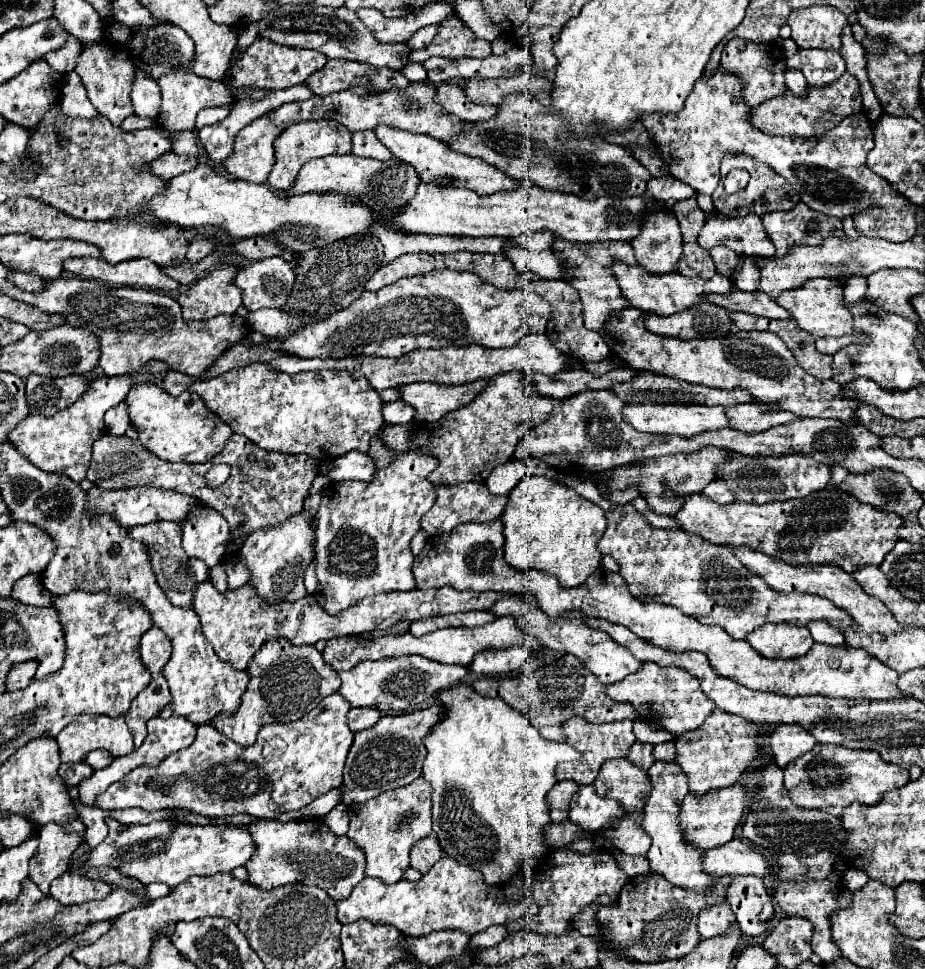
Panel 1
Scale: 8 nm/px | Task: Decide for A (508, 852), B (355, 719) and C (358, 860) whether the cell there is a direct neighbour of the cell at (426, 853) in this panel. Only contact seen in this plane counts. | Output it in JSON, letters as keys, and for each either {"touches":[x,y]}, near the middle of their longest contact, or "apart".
{"A":{"touches":[439,843]},"B":"apart","C":"apart"}

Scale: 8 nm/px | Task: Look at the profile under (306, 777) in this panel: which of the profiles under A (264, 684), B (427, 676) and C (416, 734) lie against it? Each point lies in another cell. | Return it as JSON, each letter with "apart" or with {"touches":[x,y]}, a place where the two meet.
{"A":{"touches":[268,723]},"B":{"touches":[343,698]},"C":{"touches":[345,760]}}

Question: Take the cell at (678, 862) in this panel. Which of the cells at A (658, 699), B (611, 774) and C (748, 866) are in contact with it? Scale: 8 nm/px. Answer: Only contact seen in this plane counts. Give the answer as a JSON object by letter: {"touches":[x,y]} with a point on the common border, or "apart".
{"A":"apart","B":{"touches":[651,789]},"C":{"touches":[703,869]}}

